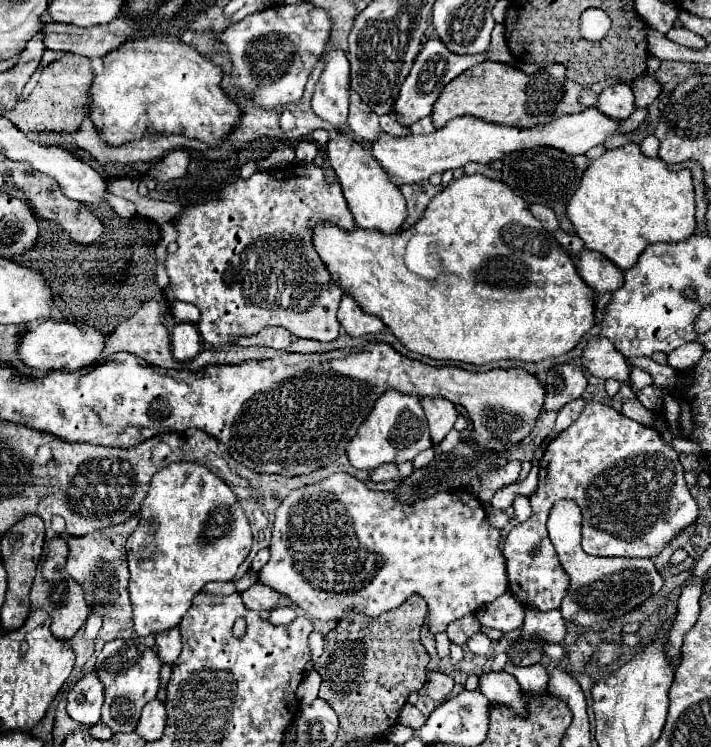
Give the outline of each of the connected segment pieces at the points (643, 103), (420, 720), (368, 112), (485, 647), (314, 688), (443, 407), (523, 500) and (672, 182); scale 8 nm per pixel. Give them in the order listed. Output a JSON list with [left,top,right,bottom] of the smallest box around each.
[[632,75,662,107],[398,703,426,729],[348,91,382,143],[468,633,492,655],[298,671,320,705],[422,397,458,445],[513,495,531,522],[566,143,694,269]]

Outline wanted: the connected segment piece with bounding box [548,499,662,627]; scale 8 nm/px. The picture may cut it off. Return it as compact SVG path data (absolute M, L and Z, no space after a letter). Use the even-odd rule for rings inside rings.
M570 499L558 501L548 517L548 535L556 547L560 565L570 577L568 593L562 599L560 613L566 621L588 627L600 621L610 621L622 617L624 613L642 605L650 595L656 595L662 587L662 577L658 575L652 559L606 559L590 557L582 551L582 515L578 505Z

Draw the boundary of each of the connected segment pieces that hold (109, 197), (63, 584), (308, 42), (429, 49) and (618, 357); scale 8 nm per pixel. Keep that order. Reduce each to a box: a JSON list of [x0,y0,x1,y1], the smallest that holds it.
[[105,192,137,218],[32,537,88,639],[220,3,332,109],[394,39,486,127],[582,335,630,383]]

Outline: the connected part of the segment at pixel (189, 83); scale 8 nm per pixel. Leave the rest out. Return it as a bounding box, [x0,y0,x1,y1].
[88,33,240,147]

